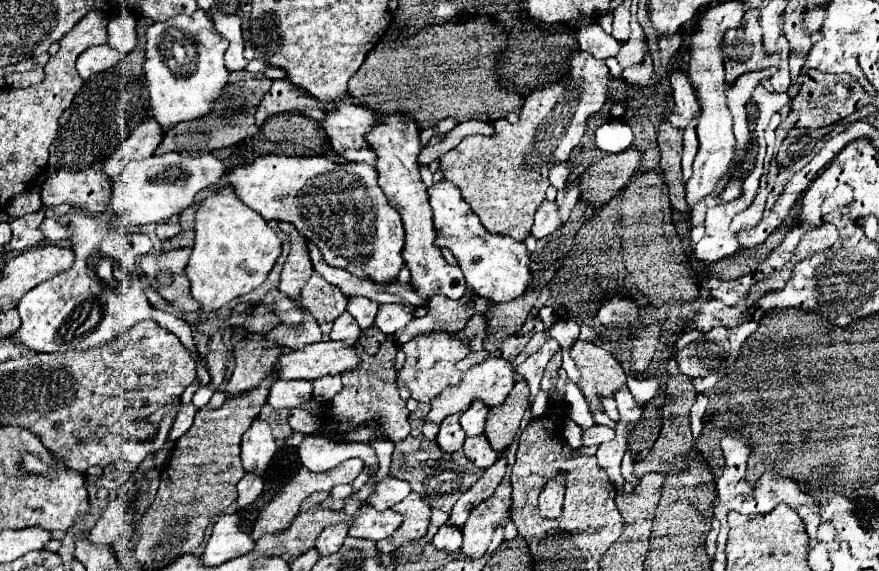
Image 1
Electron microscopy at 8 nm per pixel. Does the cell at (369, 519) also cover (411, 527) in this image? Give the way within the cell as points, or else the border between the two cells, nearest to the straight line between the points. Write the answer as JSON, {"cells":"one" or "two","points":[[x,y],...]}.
{"cells":"two","points":[[376,542],[394,535],[399,525],[403,522],[403,516],[391,508]]}

